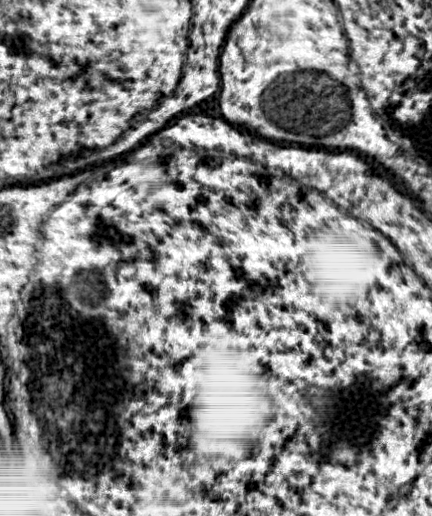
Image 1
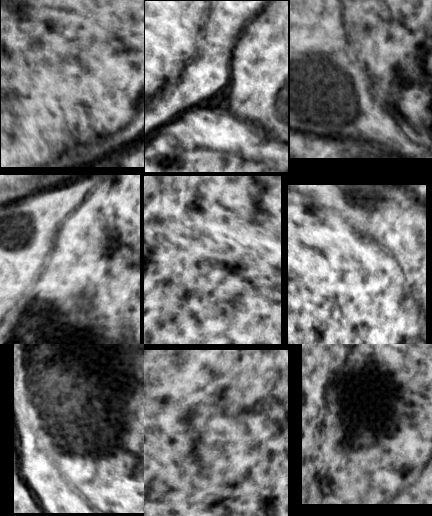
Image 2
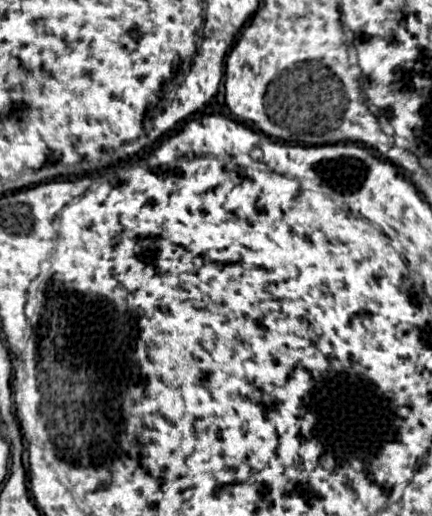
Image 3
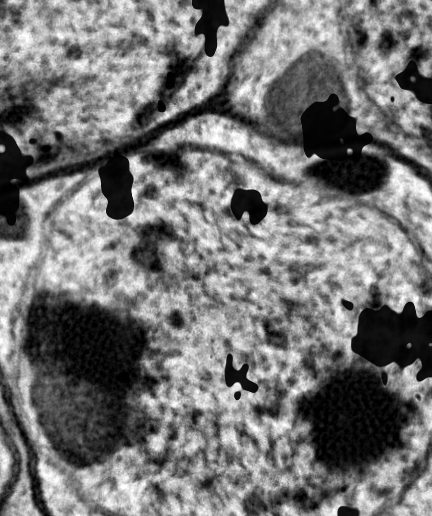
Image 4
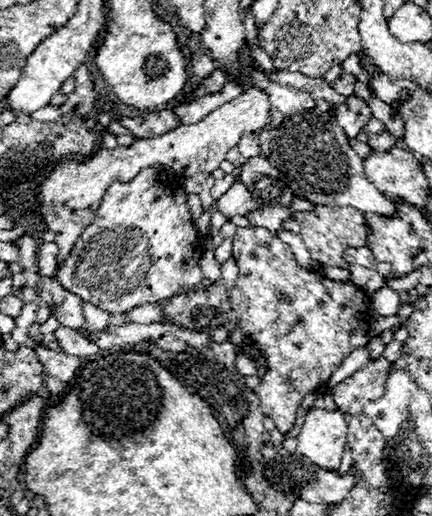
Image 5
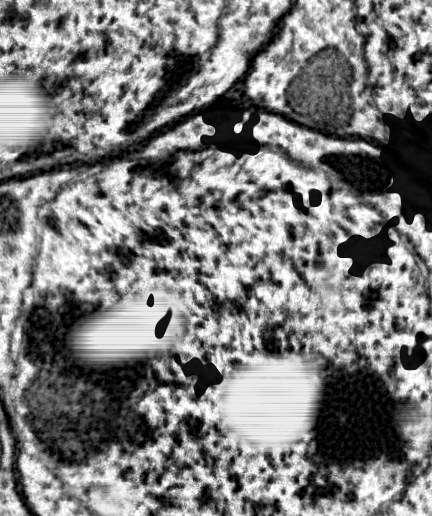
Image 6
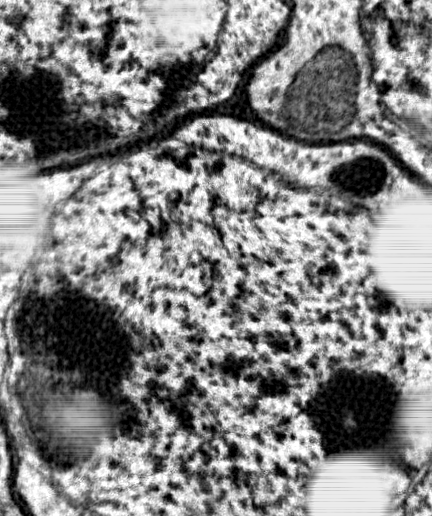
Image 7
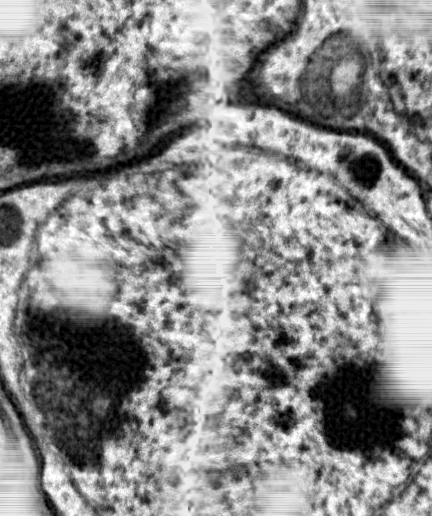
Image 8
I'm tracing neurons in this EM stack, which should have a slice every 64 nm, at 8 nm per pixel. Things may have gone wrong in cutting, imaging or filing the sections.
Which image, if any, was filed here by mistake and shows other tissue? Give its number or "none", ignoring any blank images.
5

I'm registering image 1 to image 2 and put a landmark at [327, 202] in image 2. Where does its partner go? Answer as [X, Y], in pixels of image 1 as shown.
[315, 182]

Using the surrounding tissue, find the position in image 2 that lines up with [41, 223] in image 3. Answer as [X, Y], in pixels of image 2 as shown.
[40, 236]

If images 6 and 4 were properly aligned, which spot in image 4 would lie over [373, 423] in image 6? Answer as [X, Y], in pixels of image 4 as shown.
[375, 424]

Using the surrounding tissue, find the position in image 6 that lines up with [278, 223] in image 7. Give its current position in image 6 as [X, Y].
[286, 203]

